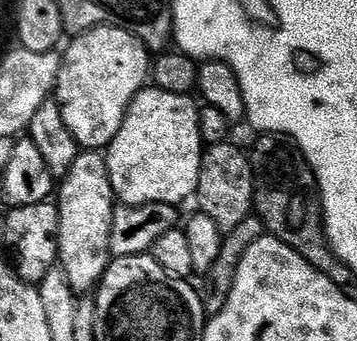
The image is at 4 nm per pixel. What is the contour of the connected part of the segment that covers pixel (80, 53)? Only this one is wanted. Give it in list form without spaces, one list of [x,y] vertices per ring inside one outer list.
[[[94,25],[89,29],[75,34],[74,39],[70,43],[70,48],[64,51],[62,55],[62,67],[59,70],[57,86],[56,86],[56,102],[60,110],[62,110],[62,116],[64,117],[64,125],[72,133],[72,137],[78,142],[79,148],[82,149],[106,149],[109,148],[110,143],[116,137],[116,133],[122,128],[122,122],[126,116],[126,111],[130,107],[130,102],[137,97],[138,92],[143,90],[147,86],[148,80],[152,75],[152,55],[148,50],[145,43],[137,34],[134,35],[129,31],[129,26],[126,25]]]

